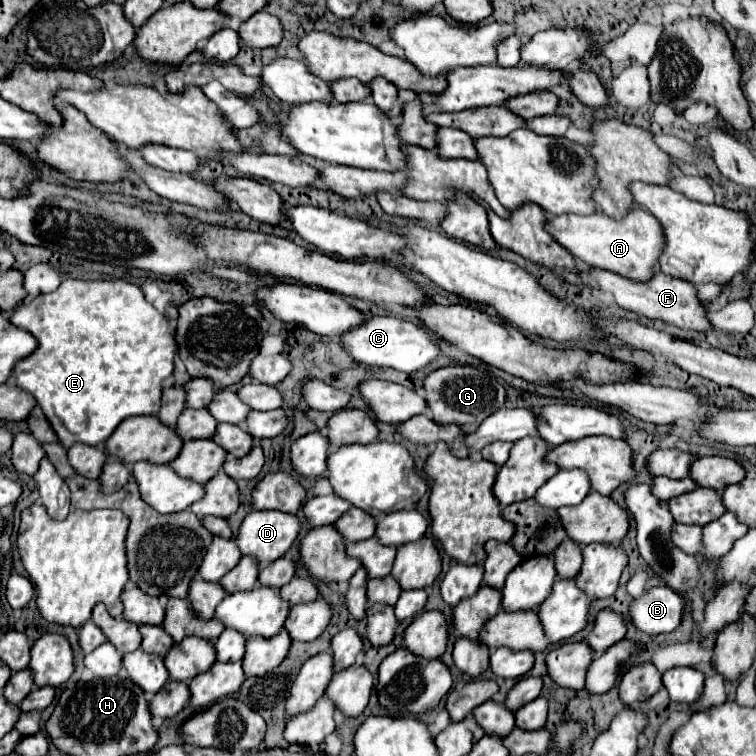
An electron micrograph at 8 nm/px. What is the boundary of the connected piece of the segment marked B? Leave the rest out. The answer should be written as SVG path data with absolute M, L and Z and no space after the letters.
M656 586L628 604L632 624L644 634L664 634L678 628L684 612L684 598L668 586Z

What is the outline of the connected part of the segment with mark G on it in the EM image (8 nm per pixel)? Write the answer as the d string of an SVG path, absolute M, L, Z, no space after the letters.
M448 366L430 372L424 380L424 392L432 420L436 420L436 424L456 424L464 434L474 432L484 418L502 408L506 400L504 388L494 378L472 366Z

